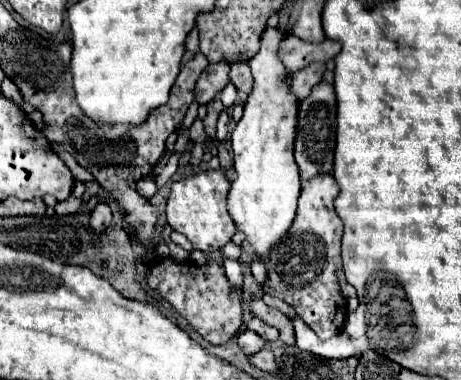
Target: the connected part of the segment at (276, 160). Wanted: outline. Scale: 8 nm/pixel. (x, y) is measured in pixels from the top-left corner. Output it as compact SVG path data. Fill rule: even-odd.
M267 28L261 36L261 50L249 60L255 86L243 106L243 118L237 122L231 142L235 154L235 180L227 196L227 208L237 228L245 236L245 244L261 262L269 262L273 244L291 228L297 198L299 170L293 160L293 140L297 122L297 100L289 92L289 80L281 60L277 58L279 42L287 34L277 28Z

